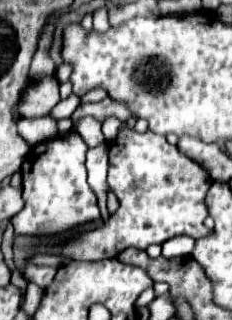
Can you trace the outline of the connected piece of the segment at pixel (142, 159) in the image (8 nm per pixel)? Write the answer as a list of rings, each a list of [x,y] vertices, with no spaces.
[[[125,127],[109,147],[109,165],[107,183],[121,207],[107,223],[71,239],[59,253],[73,259],[97,261],[117,257],[125,247],[147,249],[147,245],[163,243],[175,235],[189,235],[193,239],[211,235],[203,221],[209,217],[205,195],[213,179],[203,165],[183,155],[175,145],[169,145],[165,137],[151,131],[135,133]]]

